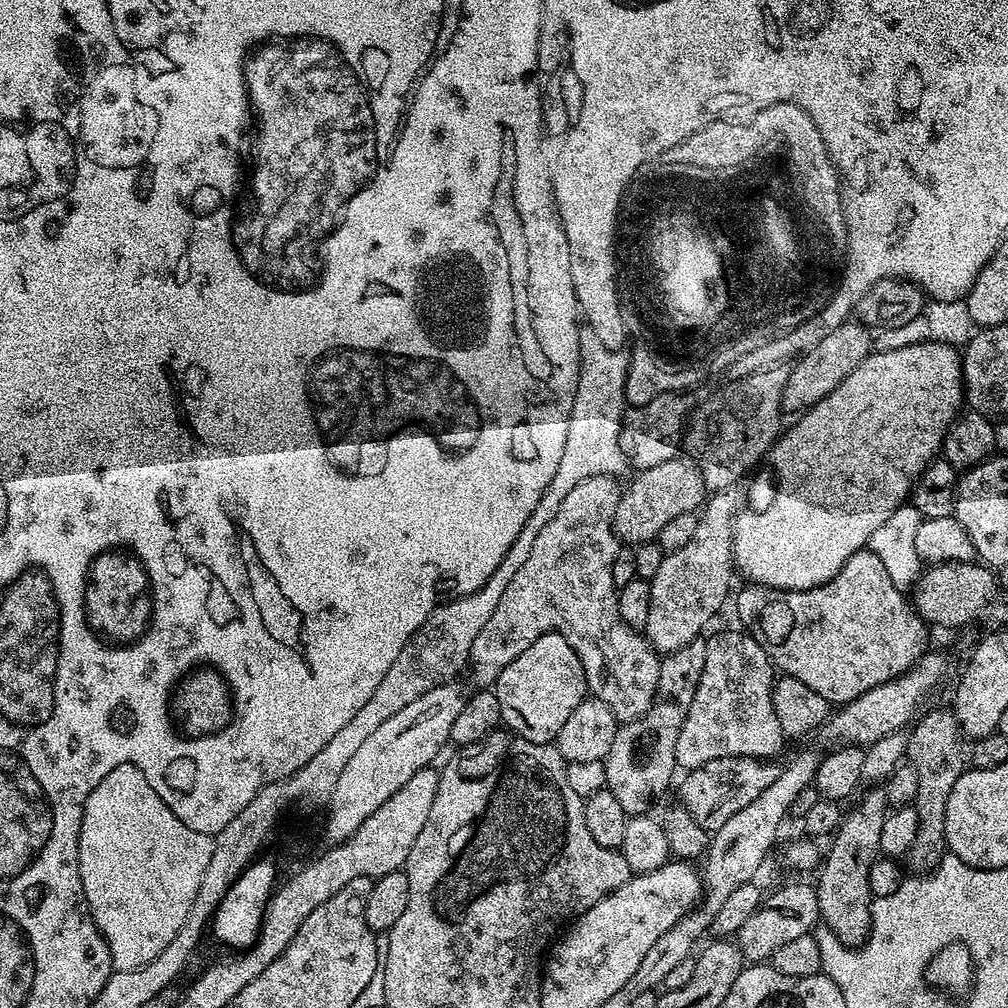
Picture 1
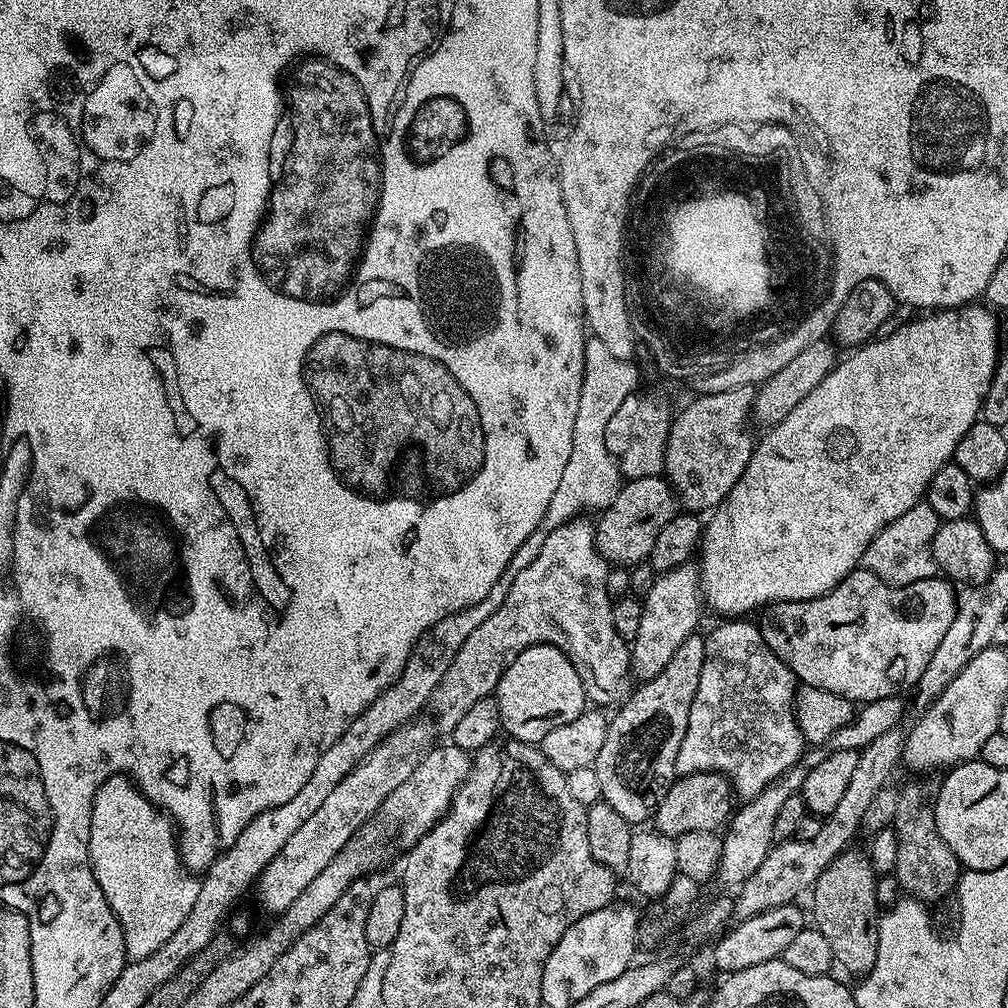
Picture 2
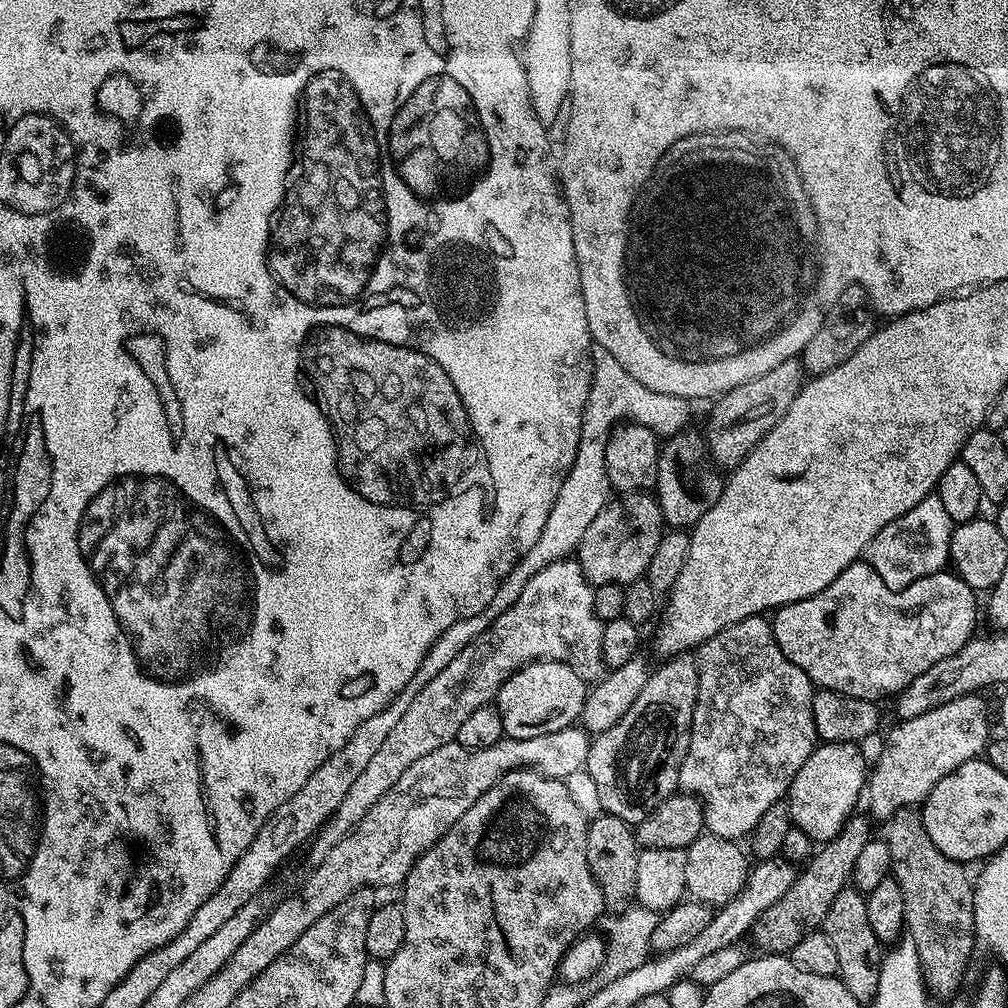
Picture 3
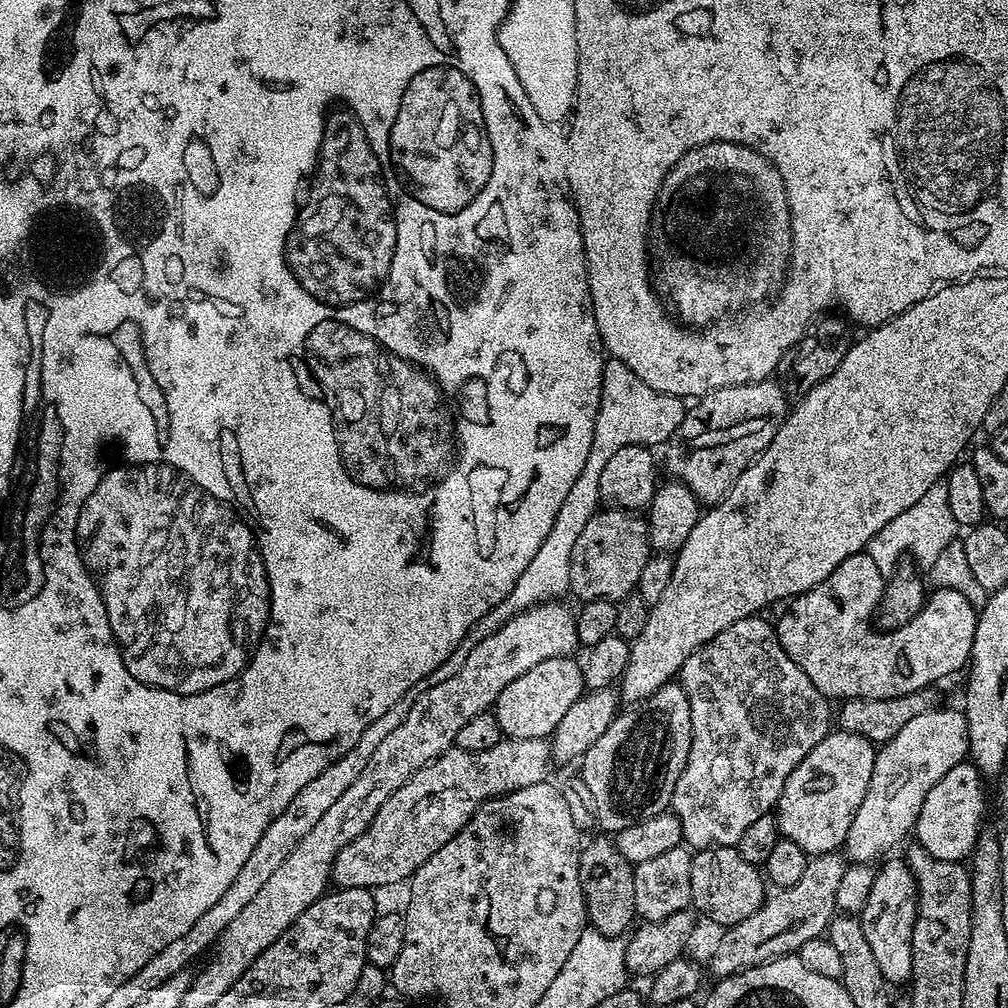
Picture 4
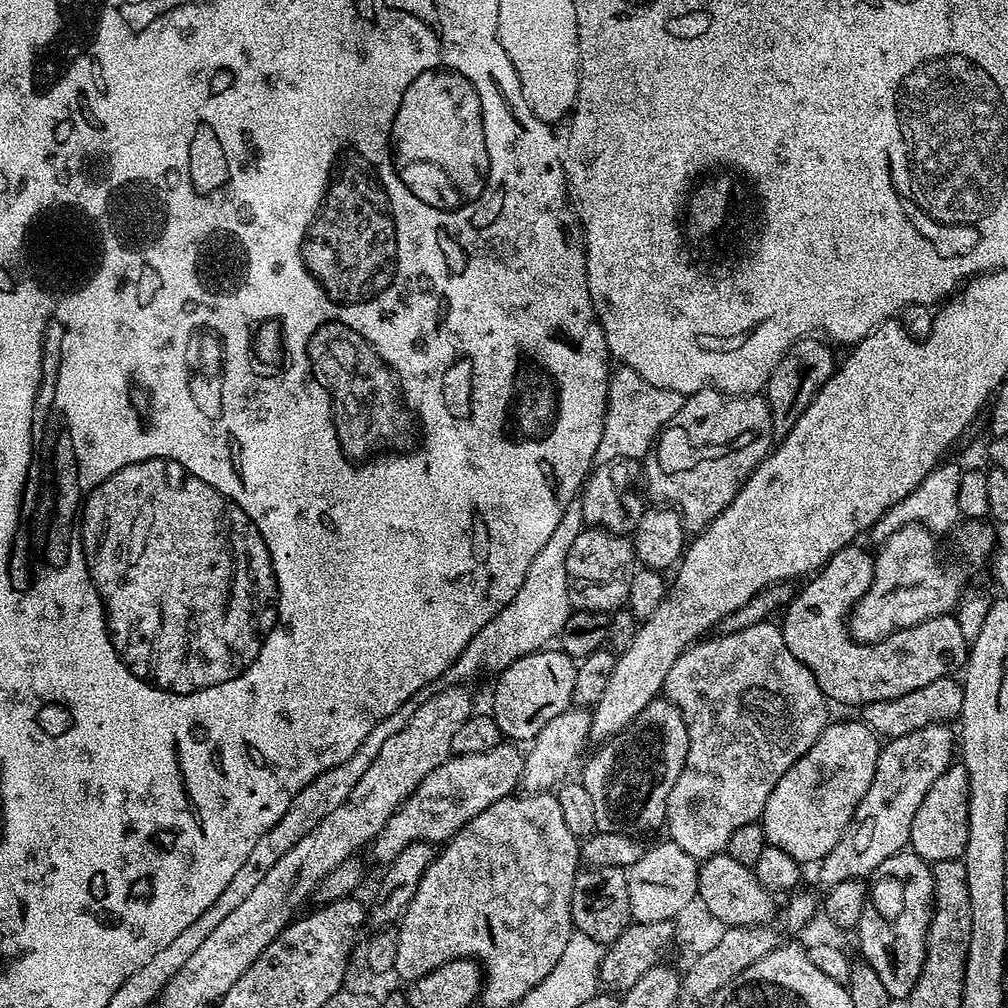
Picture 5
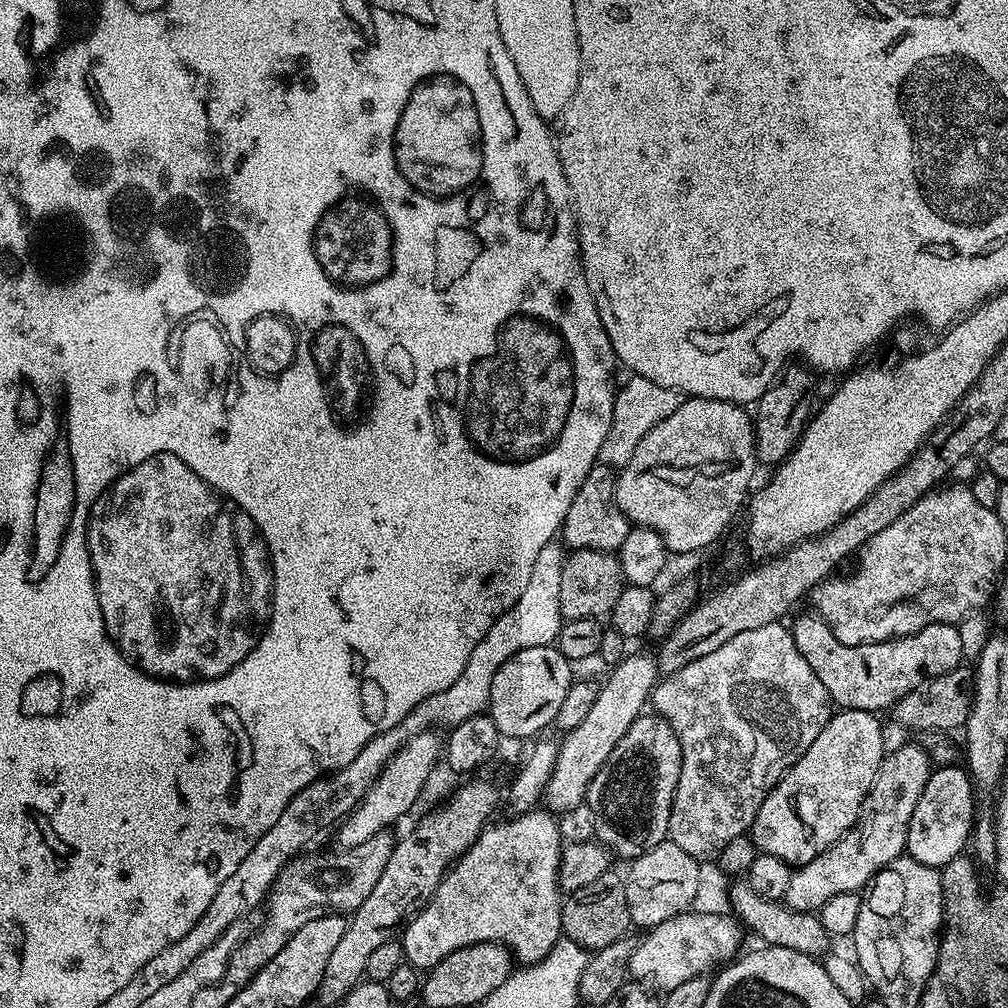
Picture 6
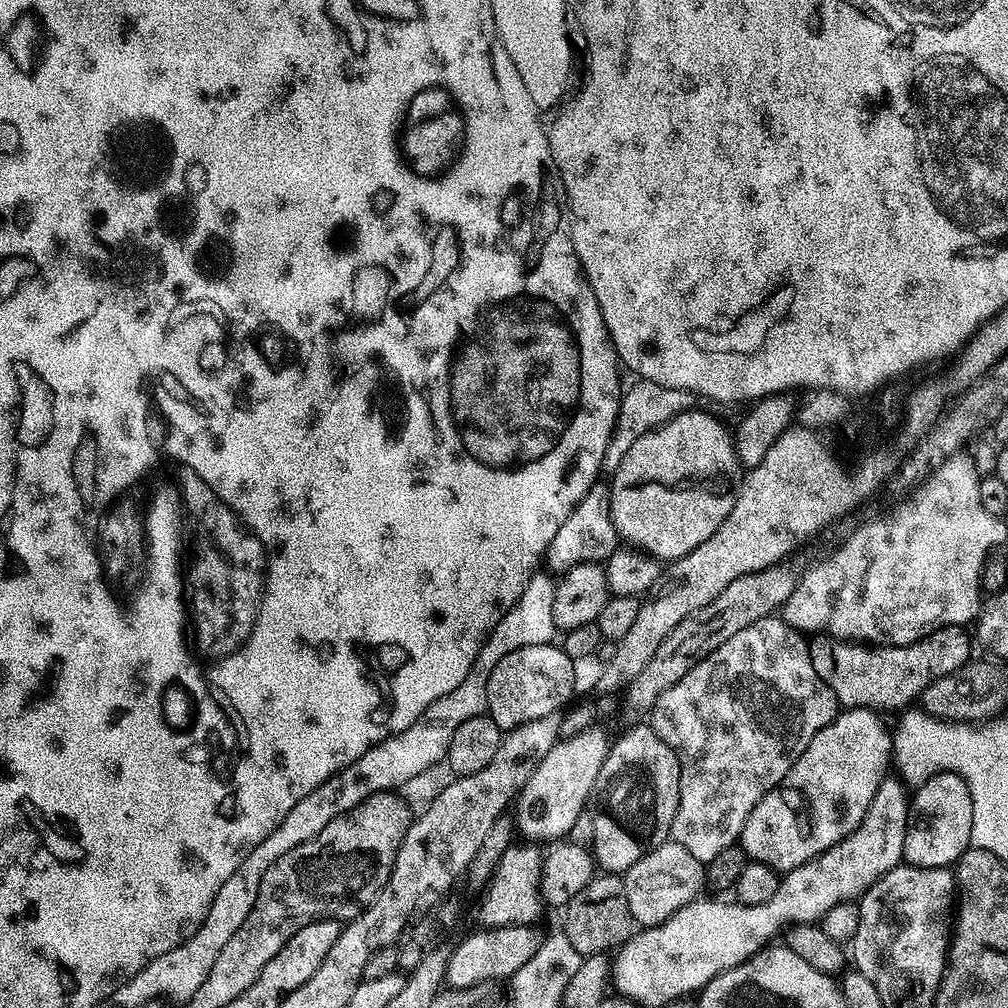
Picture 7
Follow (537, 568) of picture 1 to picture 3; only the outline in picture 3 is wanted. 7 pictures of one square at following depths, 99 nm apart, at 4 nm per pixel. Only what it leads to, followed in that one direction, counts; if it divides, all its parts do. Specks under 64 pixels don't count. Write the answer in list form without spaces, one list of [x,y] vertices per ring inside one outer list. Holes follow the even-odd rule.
[[[569,558],[550,562],[526,586],[522,594],[518,594],[518,602],[510,606],[474,642],[470,642],[447,664],[442,674],[430,678],[422,690],[418,690],[418,698],[410,702],[406,714],[394,725],[394,730],[382,746],[370,758],[366,770],[354,786],[342,798],[342,806],[338,806],[330,819],[324,821],[323,828],[311,841],[313,861],[319,862],[342,842],[347,832],[352,831],[358,822],[430,750],[438,750],[438,746],[446,746],[455,741],[458,729],[478,706],[486,706],[495,701],[500,688],[519,668],[525,668],[535,660],[562,660],[581,676],[585,682],[596,682],[605,675],[604,655],[602,654],[602,634],[604,621],[596,613],[594,602],[594,585],[584,576],[579,560]]]

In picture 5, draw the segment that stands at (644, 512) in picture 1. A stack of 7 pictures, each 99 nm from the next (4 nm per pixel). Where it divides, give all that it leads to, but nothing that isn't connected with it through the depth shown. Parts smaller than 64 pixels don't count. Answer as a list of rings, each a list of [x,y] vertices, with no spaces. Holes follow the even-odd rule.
[[[584,528],[566,554],[568,602],[573,609],[612,614],[625,607],[632,575],[638,567],[633,541],[627,535]]]

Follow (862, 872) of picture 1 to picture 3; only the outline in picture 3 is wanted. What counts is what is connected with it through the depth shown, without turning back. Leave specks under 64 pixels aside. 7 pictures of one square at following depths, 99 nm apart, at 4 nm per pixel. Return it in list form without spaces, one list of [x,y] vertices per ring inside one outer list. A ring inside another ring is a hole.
[[[852,886],[843,888],[838,898],[834,898],[834,906],[830,906],[822,925],[822,930],[826,938],[830,938],[834,946],[834,954],[838,958],[838,978],[862,1006],[871,1005],[878,994],[882,959],[882,941],[874,934],[874,926],[870,924],[867,906],[865,893]]]

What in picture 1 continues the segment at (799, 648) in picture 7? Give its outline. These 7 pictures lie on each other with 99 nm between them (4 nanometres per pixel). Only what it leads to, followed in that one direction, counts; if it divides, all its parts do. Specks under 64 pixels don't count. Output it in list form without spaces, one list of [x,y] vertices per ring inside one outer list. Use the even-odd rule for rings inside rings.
[[[739,631],[720,632],[717,636],[707,637],[706,666],[702,670],[698,690],[694,690],[686,722],[682,722],[682,730],[678,734],[678,746],[674,746],[676,763],[681,769],[701,768],[706,762],[714,762],[714,758],[735,756],[749,756],[755,760],[776,758],[784,748],[786,737],[782,726],[778,724],[778,714],[774,710],[772,701],[773,662],[757,637],[749,636],[747,631]]]

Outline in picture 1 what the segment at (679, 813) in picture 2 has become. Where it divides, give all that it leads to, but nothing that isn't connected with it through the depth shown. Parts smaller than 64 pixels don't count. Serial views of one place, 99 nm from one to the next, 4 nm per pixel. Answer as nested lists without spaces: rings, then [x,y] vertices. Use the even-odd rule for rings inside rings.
[[[749,756],[734,758],[714,758],[714,762],[706,762],[701,768],[693,768],[680,784],[679,803],[709,834],[716,832],[723,824],[744,809],[747,804],[754,802],[770,782],[778,778],[781,765],[771,759],[755,760]]]

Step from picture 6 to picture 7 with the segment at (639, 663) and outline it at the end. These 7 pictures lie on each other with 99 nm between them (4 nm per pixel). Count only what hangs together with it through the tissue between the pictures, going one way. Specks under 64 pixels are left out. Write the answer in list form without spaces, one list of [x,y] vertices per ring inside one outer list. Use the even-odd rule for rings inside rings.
[[[593,726],[582,734],[557,740],[550,754],[546,754],[546,758],[538,762],[534,774],[530,774],[526,786],[514,801],[515,827],[520,836],[528,839],[525,841],[559,841],[567,837],[570,826],[574,826],[574,818],[585,815],[594,778],[598,778],[598,770],[602,770],[602,762],[606,762],[610,747],[610,740],[598,729]]]

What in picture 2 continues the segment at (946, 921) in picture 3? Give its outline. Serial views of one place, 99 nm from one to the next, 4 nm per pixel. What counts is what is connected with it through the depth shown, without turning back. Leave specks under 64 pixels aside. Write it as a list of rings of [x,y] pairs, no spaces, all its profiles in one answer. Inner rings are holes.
[[[912,778],[905,788],[899,789],[898,811],[894,814],[891,828],[896,832],[898,854],[896,855],[895,878],[900,883],[901,893],[913,900],[919,900],[929,906],[935,900],[944,900],[953,895],[960,880],[962,865],[959,858],[946,846],[942,834],[938,834],[936,821],[936,795],[940,789],[940,780],[932,778]]]

